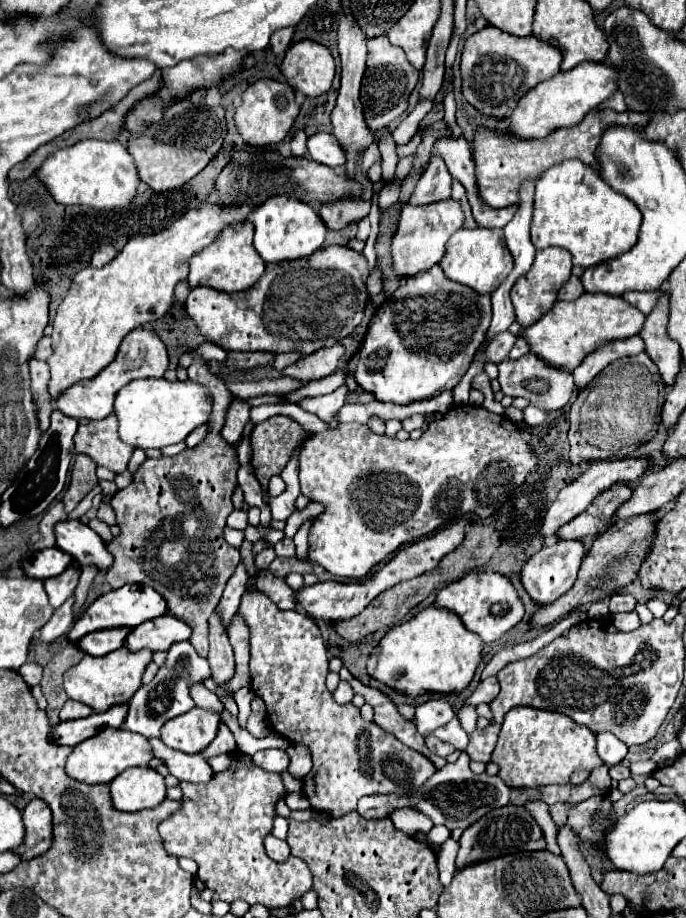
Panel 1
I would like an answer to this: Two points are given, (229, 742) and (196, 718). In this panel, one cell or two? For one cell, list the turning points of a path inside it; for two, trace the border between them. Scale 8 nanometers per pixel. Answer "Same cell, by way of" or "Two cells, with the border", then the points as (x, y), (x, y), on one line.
Two cells, with the border (200, 754), (200, 752), (204, 751), (209, 746), (209, 743), (213, 741), (215, 735), (217, 735), (220, 722), (222, 721)

